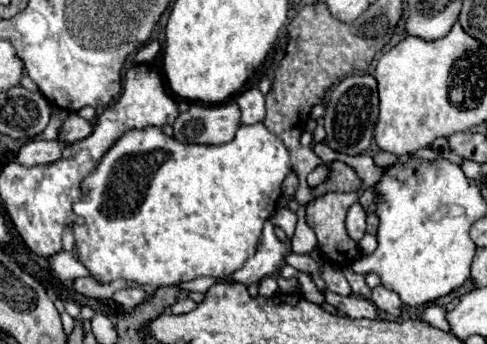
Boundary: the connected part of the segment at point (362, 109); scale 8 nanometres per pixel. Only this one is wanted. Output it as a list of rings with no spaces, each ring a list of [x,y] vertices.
[[[348,75],[342,79],[330,95],[324,115],[324,129],[326,129],[326,145],[334,151],[346,155],[364,153],[372,141],[372,131],[378,119],[378,85],[372,75]]]

